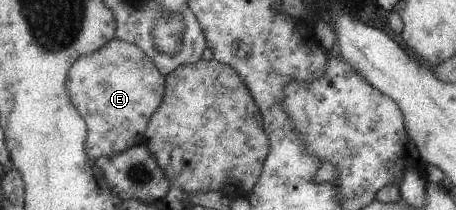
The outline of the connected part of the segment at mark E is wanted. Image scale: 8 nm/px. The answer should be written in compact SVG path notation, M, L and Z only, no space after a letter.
M116 38L110 39L97 51L80 56L72 68L69 68L67 85L70 88L69 99L88 125L85 151L90 160L109 157L144 142L145 128L165 94L165 76L162 76L153 60L137 45Z

